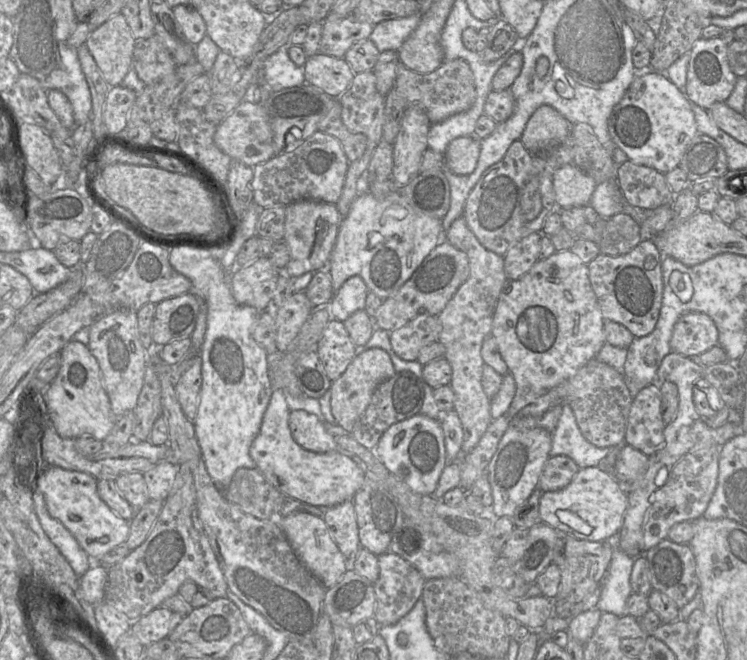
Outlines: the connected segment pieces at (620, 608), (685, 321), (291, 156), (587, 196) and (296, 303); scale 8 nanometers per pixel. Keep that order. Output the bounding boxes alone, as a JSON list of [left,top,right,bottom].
[[596,533,633,617],[671,312,719,357],[253,131,349,208],[553,163,597,209],[276,292,313,352]]

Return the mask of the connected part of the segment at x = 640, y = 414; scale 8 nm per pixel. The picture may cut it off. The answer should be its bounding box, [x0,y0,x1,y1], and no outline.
[624,382,665,457]

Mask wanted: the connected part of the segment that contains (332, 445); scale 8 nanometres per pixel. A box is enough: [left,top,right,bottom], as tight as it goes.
[289,410,338,453]

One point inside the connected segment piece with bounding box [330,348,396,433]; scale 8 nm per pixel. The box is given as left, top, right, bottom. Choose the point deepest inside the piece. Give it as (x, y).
(351, 393)

